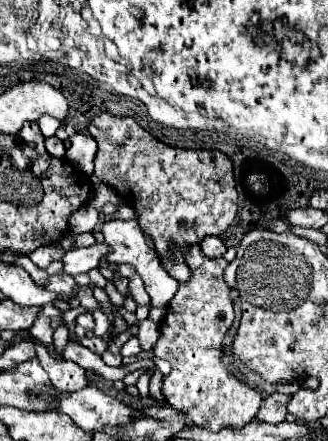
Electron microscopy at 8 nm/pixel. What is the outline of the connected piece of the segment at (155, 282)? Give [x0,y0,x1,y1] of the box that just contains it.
[102,220,178,308]

